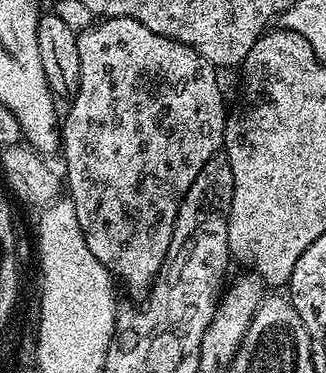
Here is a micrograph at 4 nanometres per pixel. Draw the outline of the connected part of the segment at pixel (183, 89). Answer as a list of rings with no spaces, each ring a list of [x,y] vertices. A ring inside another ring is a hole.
[[[109,16],[100,19],[90,28],[80,31],[77,35],[77,58],[79,59],[79,89],[75,96],[70,97],[71,109],[65,112],[61,120],[61,157],[63,156],[63,164],[67,167],[65,188],[66,191],[67,188],[71,191],[68,192],[69,199],[77,210],[77,222],[81,222],[81,234],[85,234],[85,246],[93,250],[93,258],[97,258],[97,262],[101,262],[101,266],[105,266],[116,281],[124,280],[133,291],[143,294],[155,283],[157,274],[161,270],[163,259],[169,250],[169,242],[173,238],[177,210],[189,186],[193,186],[193,178],[201,174],[203,167],[214,156],[220,155],[223,147],[223,135],[227,133],[229,108],[223,105],[223,92],[219,89],[220,73],[214,64],[210,64],[201,54],[197,54],[197,50],[173,38],[165,38],[149,30],[149,26],[124,16]]]

